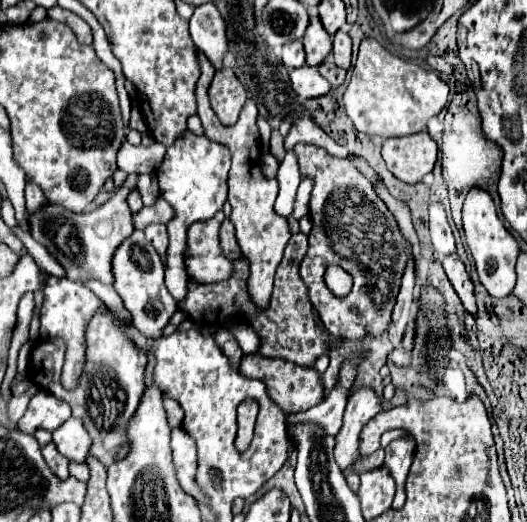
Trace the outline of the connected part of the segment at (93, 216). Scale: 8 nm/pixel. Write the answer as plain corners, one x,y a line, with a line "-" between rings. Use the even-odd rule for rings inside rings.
120,188
106,204
80,214
58,204
46,204
38,212
28,214
32,238
48,248
48,252
64,266
70,280
82,282
86,278
96,278
104,284
112,284
112,254
118,242
134,232
132,212
126,202
132,190
134,188

